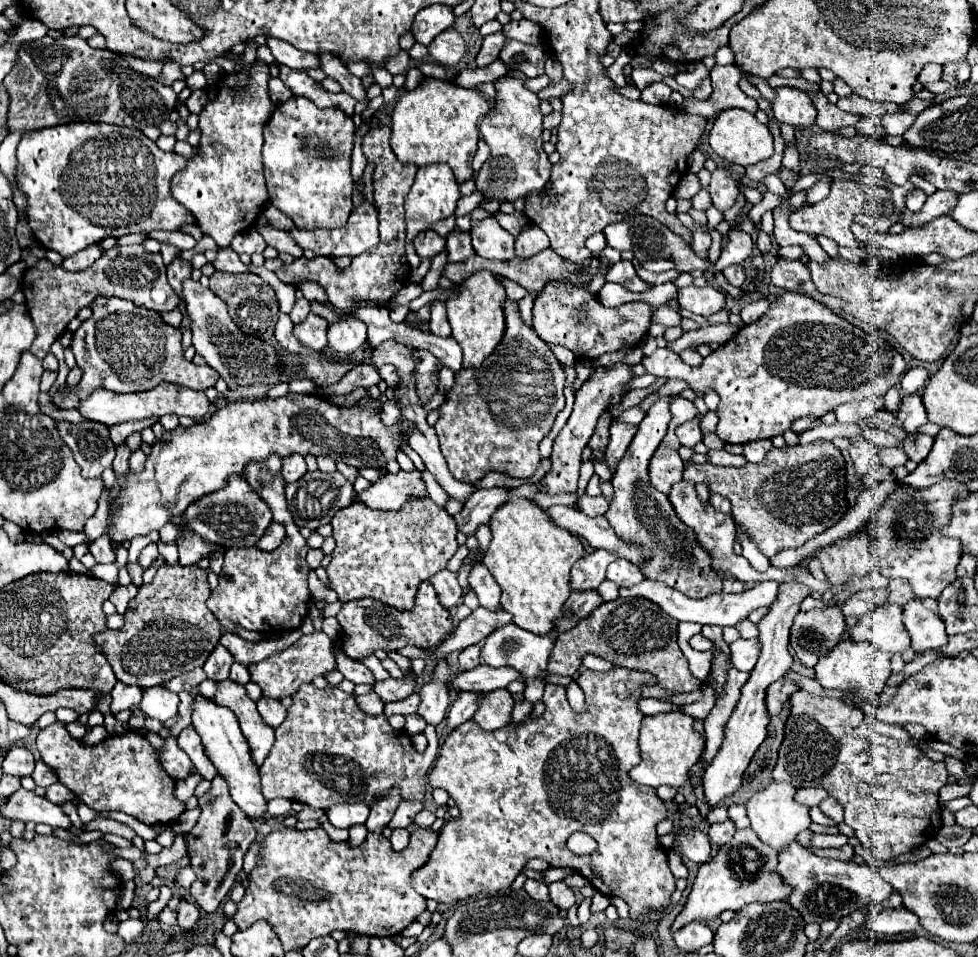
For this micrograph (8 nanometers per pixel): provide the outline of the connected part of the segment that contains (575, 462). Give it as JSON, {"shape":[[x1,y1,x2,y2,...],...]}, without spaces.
{"shape":[[625,362,611,364,609,368,597,368,589,376,589,380,583,382,583,386,575,392,575,404,573,412,555,438,553,452,551,452,551,470,543,480,543,492,559,494,559,492,575,492,577,490,577,478,579,478,579,466,581,466,581,452,591,440,599,416,609,408,609,400,613,396,625,396,629,394,629,382,633,380,633,366]]}

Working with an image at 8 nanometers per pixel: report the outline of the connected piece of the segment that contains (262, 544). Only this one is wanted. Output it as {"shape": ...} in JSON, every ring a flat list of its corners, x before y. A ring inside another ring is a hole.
{"shape":[[271,522,271,526,269,526,267,532,263,534,263,538,257,542,257,546,259,546,261,550,271,552,271,550,275,550,275,548,283,542,283,538,285,538,285,526,279,524,279,522]]}

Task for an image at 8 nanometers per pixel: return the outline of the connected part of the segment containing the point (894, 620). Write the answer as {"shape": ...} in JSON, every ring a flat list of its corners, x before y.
{"shape":[[883,604,861,616,859,622,843,634,843,640,873,642,881,652,903,654,909,646,909,634,903,624,903,608,897,604]]}

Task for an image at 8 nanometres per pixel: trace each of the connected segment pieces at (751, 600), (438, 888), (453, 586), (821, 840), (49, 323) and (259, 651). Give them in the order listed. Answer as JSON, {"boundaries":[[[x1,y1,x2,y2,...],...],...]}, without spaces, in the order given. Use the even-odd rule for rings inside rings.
{"boundaries":[[[643,580,637,586,631,588,619,588,619,594,623,598,627,596,641,596,647,598,655,604,659,604,667,614,671,614,677,620,685,620,685,622,697,622,697,624,717,624,717,626,735,626,737,622,745,620,753,610,761,608,761,606,773,606,773,602,779,596,779,584,769,580,769,582,759,582,751,588,747,588,741,594,725,594,725,592,717,592,717,594,709,594,705,598,693,600,687,598,685,594,681,594,679,590,673,590,669,586,663,586,663,582,651,582,651,580]],[[615,666,607,672,591,672,591,670,585,670,577,684,583,688,585,692,585,698,587,698,587,712,583,714,575,714,571,708,569,708,569,702,567,702,567,696,565,696,565,686,555,686,555,684,547,684,545,686,545,694,543,694,543,704,545,704,545,712,539,720,531,720,527,718,525,724,521,726,505,726,505,728,499,728,499,730,483,730,479,724,475,724,473,720,465,722,463,726,459,726,457,730,453,730,447,740,443,742,441,746,441,752,439,752,439,758,435,760,435,766,433,770,429,772,429,784,431,788,443,788,449,792,449,796,457,802,457,808,461,812,459,820,451,820,443,826,441,834,439,834,439,840,429,856,429,860,425,862,425,866,421,866,419,870,415,870,411,874,411,884,413,884,413,890,419,892,421,896,425,898,433,898,437,902,459,902,459,900,465,900,465,898,475,898,475,896,485,896,485,894,497,894,501,890,507,890,511,886,511,882,515,880,515,876,521,872,521,868,527,864,527,860,531,858,541,858,545,862,551,864,551,868,559,868,559,866,571,866,573,870,577,870,581,876,585,876,593,886,595,890,599,890,601,894,605,896,619,896,623,898,627,904,629,904,629,914,631,918,637,918,641,916,647,908,665,908,669,904,669,896,671,892,675,890,675,876,671,874,669,866,667,866,667,854,663,850,663,846,659,844,657,840,657,832,655,832,655,826,657,822,665,820,667,818,667,808,665,804,655,796,655,790,651,786,643,786,643,784,637,784,629,778,629,770,633,766,637,766,641,762,641,756,639,756,639,726,641,726,641,720,643,720,643,714,639,712,639,702,643,700,643,688,645,686,657,686,657,678,651,674,651,672,641,672,641,670,629,670,629,668,621,668,621,666],[573,832,587,832,589,836,593,836,597,840,597,850,589,856,575,856,567,846,567,838,569,834]],[[441,570,439,574,435,574,435,576,431,578,431,584,433,584,433,588,437,590,437,596,439,596,439,600,443,602,443,606,453,608,453,606,459,604,461,586,457,584,457,572]],[[815,834,813,836,813,848,841,848,843,844,847,844,847,836,843,834,835,834,835,836]],[[139,244,115,246,111,250,105,250,93,266,81,272,67,272,61,266,51,264,49,260,41,260,23,274,23,294,37,330,31,352,39,358,49,352,51,344,67,328,69,320,73,320,81,308,91,306,97,296,125,298,131,300,135,306,143,306,155,312,165,312,179,306,179,296,171,290,171,286,167,286,161,254,149,254]],[[293,630,293,632,287,632,283,634,279,640,261,640,261,642,249,642,249,640,243,640,239,638,237,634,223,634,221,636,221,644,233,654,233,658,241,664,251,664,251,662,259,662,287,646,291,646,295,640,299,640,303,634,301,630]]]}

